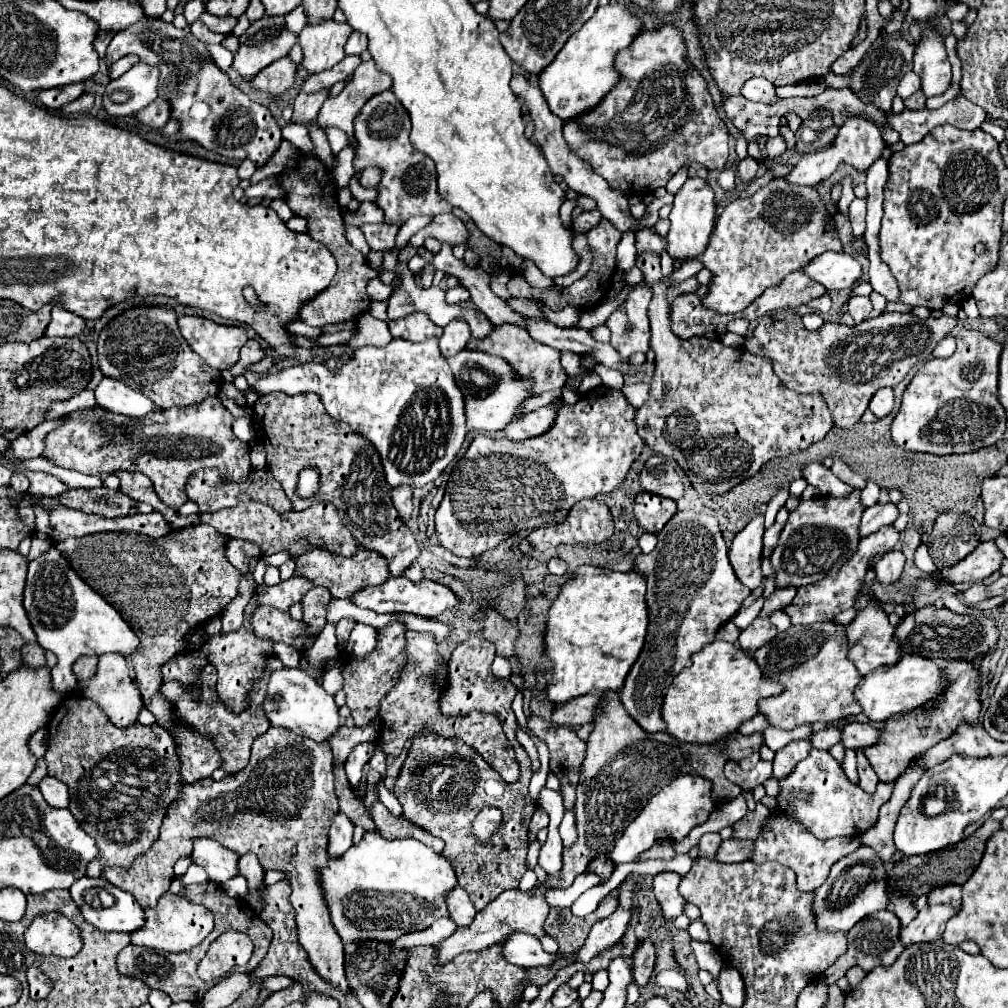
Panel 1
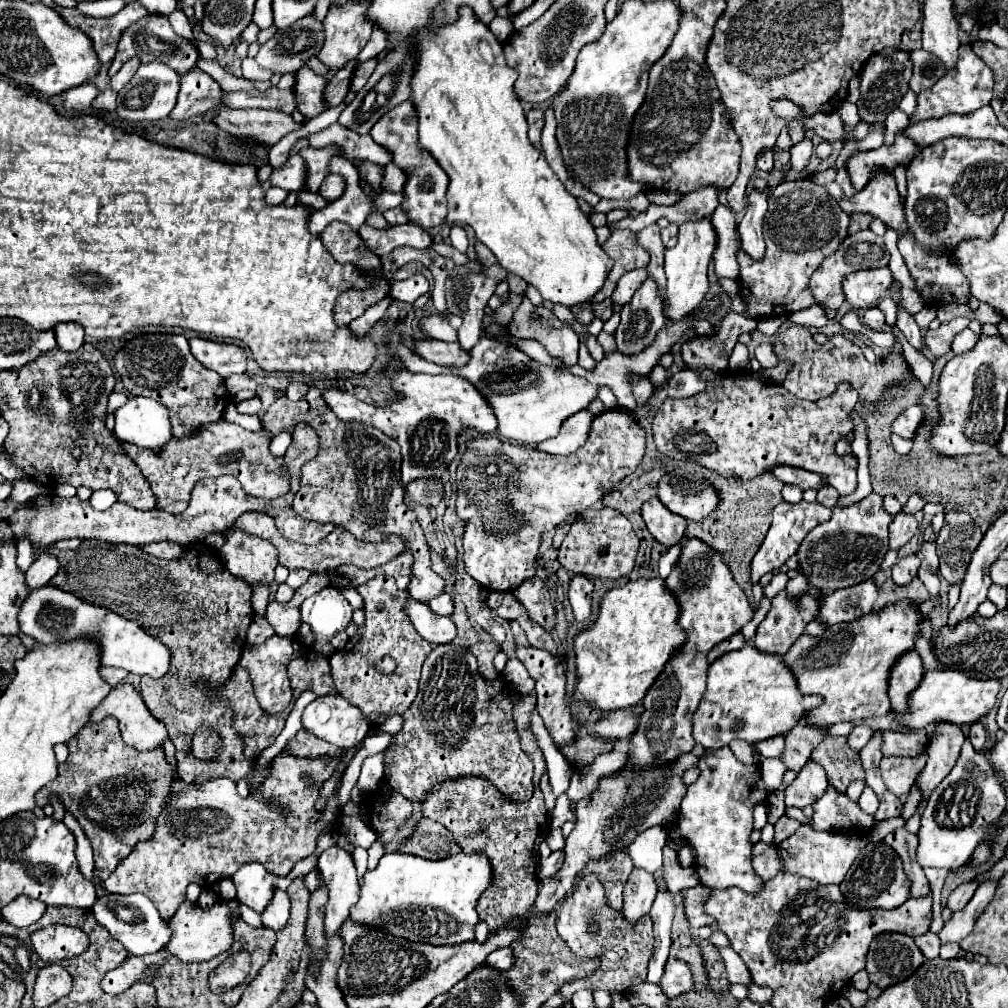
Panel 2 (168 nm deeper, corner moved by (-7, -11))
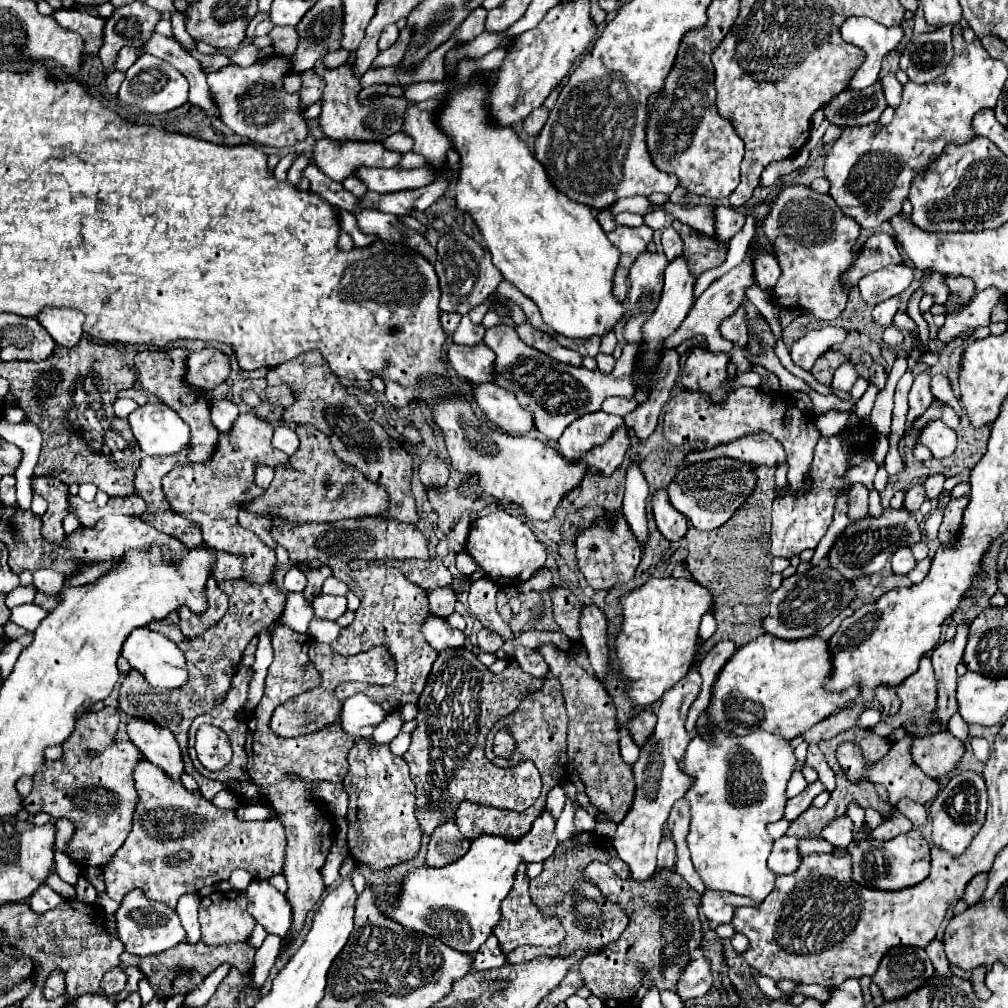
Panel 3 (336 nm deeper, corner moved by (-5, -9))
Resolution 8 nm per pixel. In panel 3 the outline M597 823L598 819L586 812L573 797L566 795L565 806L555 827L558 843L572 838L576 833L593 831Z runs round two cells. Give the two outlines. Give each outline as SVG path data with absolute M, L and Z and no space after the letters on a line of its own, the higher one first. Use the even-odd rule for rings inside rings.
M566 795L565 806L562 813L557 819L555 827L556 837L559 842L572 838L577 833L575 830L575 813L576 813L576 800L573 797Z
M576 802L575 805L575 830L577 830L577 833L593 831L598 823L598 819L586 812L586 810L580 806L580 803Z

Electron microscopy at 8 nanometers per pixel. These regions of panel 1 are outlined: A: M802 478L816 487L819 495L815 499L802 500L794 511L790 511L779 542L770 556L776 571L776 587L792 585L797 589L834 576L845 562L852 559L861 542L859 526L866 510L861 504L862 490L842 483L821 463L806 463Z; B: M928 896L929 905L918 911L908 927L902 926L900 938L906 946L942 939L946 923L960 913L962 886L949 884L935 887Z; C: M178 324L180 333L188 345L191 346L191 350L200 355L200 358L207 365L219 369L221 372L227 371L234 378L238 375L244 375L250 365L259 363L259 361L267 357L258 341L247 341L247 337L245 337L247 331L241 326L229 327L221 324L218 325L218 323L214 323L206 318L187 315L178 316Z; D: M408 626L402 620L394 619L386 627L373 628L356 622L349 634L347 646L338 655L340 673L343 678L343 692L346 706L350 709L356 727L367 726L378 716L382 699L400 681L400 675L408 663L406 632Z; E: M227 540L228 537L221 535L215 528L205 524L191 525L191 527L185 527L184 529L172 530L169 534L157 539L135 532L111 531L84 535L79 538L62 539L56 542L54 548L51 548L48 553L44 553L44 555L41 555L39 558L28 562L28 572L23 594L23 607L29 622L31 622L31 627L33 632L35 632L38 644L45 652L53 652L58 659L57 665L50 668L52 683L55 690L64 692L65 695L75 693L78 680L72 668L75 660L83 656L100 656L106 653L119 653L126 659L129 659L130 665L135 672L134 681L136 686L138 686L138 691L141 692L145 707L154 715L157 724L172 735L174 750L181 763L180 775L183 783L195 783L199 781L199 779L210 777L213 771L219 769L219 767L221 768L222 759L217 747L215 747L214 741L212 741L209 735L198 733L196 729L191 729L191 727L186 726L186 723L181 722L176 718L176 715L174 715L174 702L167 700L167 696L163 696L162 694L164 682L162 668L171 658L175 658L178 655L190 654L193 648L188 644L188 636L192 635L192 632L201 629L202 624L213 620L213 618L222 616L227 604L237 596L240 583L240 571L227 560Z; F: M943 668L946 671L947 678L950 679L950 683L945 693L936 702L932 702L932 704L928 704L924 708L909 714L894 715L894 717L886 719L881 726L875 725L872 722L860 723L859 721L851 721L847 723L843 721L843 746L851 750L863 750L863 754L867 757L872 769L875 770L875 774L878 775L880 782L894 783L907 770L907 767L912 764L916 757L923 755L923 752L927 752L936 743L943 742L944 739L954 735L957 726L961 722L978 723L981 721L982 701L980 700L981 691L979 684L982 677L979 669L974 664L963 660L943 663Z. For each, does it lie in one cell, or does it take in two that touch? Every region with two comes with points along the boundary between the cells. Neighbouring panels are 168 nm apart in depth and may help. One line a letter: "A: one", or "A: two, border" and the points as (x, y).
A: two, border (852, 488), (848, 494), (842, 497), (819, 495)
B: two, border (929, 905), (946, 903), (959, 907)
C: two, border (247, 341), (239, 349), (239, 356), (236, 362), (227, 371)
D: two, border (376, 628), (376, 644), (362, 658), (355, 658), (346, 651), (343, 651)
E: two, border (54, 548), (60, 552), (69, 566), (111, 605), (138, 637), (138, 648), (130, 659)
F: two, border (881, 726), (877, 742), (861, 749)

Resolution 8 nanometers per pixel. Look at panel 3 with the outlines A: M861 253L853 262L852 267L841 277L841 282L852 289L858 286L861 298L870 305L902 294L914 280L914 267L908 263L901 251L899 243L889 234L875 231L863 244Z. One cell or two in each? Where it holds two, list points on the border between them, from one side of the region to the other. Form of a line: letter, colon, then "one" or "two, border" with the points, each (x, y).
A: two, border (906, 262), (876, 269), (866, 274), (857, 285)

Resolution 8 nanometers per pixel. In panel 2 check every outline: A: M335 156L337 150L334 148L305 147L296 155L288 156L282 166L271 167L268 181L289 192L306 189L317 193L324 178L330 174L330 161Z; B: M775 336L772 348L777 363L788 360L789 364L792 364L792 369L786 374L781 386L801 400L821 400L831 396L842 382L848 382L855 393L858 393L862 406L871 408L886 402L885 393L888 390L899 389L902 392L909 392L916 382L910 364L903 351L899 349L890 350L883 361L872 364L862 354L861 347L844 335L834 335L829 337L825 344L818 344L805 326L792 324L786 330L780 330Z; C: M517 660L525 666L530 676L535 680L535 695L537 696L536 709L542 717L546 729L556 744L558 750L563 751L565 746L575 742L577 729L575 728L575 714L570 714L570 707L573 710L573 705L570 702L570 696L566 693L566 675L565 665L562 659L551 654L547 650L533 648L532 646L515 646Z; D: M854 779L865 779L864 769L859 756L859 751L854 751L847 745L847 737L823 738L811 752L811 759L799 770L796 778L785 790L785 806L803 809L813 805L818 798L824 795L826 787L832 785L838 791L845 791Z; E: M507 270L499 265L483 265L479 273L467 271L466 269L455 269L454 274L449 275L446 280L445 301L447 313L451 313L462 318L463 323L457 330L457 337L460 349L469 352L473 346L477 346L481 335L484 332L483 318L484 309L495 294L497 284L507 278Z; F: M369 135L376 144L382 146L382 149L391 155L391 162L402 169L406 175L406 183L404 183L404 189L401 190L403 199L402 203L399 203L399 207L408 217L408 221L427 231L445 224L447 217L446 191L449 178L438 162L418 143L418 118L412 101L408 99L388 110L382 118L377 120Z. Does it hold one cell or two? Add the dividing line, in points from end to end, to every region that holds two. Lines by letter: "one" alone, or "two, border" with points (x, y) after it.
A: two, border (296, 155), (302, 159), (304, 165), (303, 184), (305, 188)
B: one
C: one
D: two, border (811, 759), (825, 772), (829, 784)
E: one
F: one

